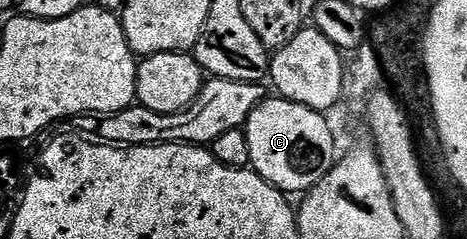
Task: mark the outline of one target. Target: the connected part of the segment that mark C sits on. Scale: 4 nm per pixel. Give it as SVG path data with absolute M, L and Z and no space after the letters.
M282 98L264 99L251 111L245 125L249 142L250 167L265 182L284 194L310 192L336 164L334 136L326 126L324 113Z

